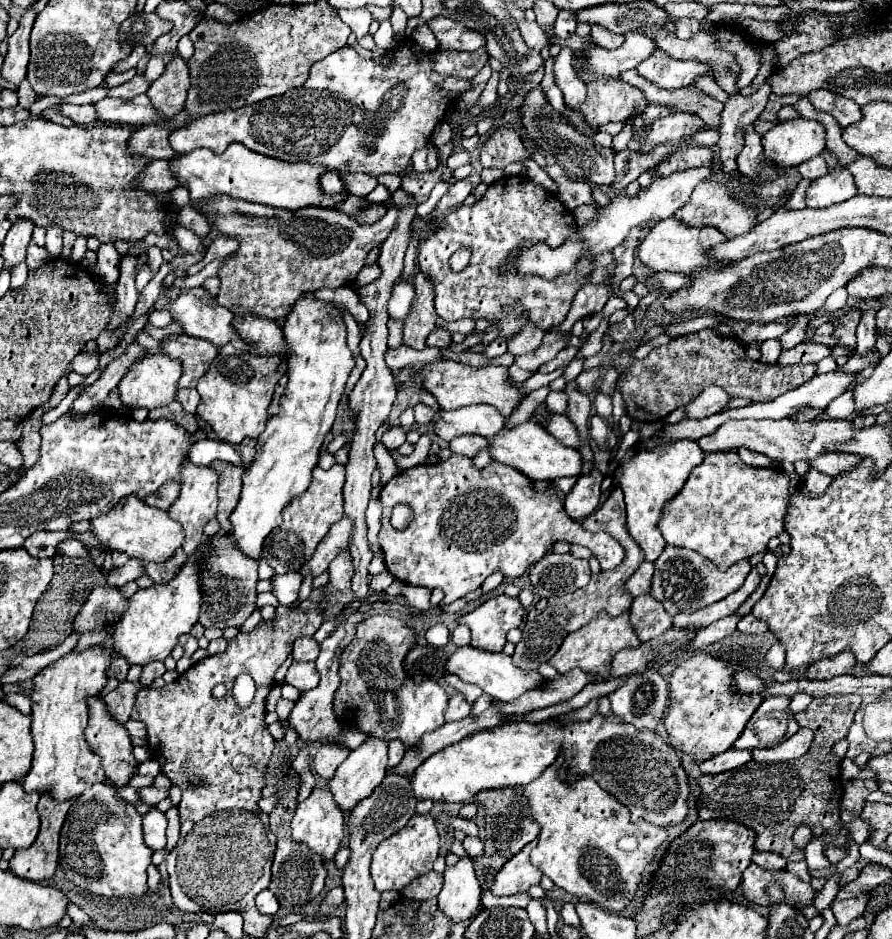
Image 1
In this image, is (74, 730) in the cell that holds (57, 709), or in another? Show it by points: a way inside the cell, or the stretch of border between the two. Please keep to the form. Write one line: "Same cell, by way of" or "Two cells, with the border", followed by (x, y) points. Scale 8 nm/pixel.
Same cell, by way of (62, 722)

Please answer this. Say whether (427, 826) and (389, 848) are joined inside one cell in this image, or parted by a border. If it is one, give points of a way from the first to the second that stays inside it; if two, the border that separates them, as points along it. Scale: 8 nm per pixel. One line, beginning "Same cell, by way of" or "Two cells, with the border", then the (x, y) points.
Same cell, by way of (428, 827), (423, 847)

